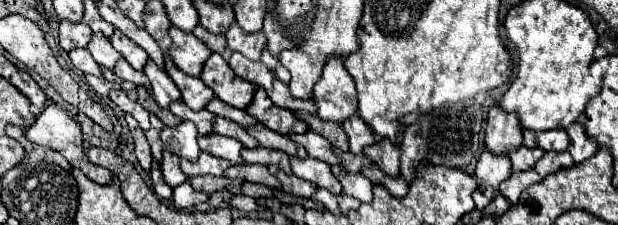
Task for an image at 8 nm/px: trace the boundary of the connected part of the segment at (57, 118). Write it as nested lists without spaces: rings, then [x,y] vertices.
[[[54,103],[46,105],[46,109],[36,117],[34,125],[30,129],[26,129],[26,139],[32,141],[32,143],[36,143],[36,145],[42,145],[42,147],[48,147],[48,149],[54,149],[54,151],[62,153],[64,159],[72,167],[84,171],[98,185],[108,185],[112,181],[112,173],[108,169],[98,167],[98,165],[90,163],[90,161],[86,161],[86,155],[84,155],[84,149],[82,149],[82,131],[80,131],[80,125],[74,121],[74,117],[70,117],[68,111],[60,109]]]

